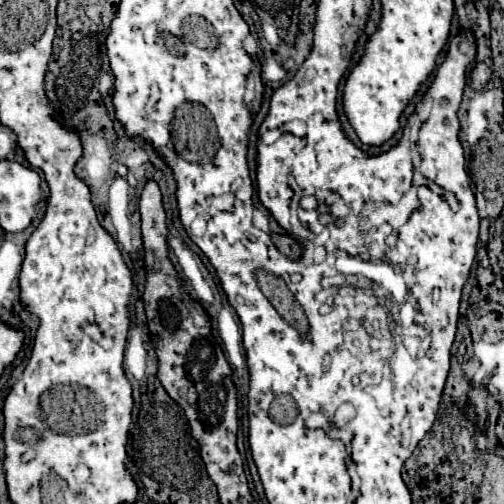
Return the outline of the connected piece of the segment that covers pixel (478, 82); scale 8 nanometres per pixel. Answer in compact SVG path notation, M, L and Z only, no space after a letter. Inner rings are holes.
M478 63L476 67L472 67L472 73L470 73L470 87L472 87L472 89L482 89L482 87L488 83L490 75L492 75L490 67L488 67L486 63Z

